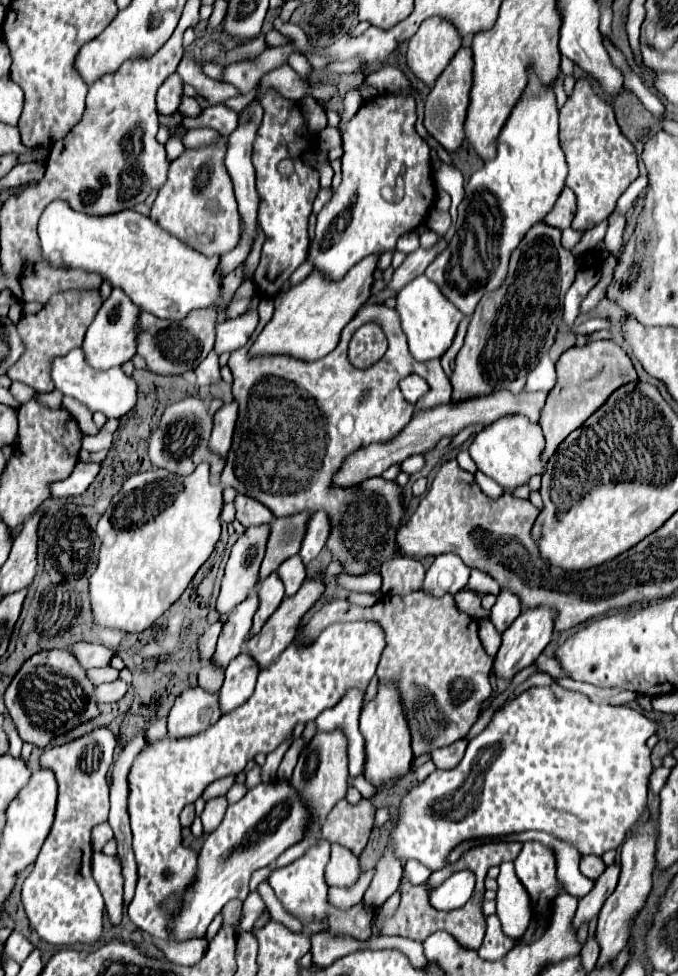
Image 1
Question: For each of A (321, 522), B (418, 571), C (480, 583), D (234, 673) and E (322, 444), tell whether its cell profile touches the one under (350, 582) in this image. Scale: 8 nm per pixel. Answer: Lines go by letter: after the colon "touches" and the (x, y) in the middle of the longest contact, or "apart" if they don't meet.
A: apart
B: touches (381, 580)
C: apart
D: apart
E: touches (362, 574)

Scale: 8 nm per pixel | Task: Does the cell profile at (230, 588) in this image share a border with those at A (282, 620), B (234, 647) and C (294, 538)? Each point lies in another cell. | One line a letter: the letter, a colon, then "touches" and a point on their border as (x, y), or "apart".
A: apart
B: touches (242, 600)
C: touches (264, 552)

